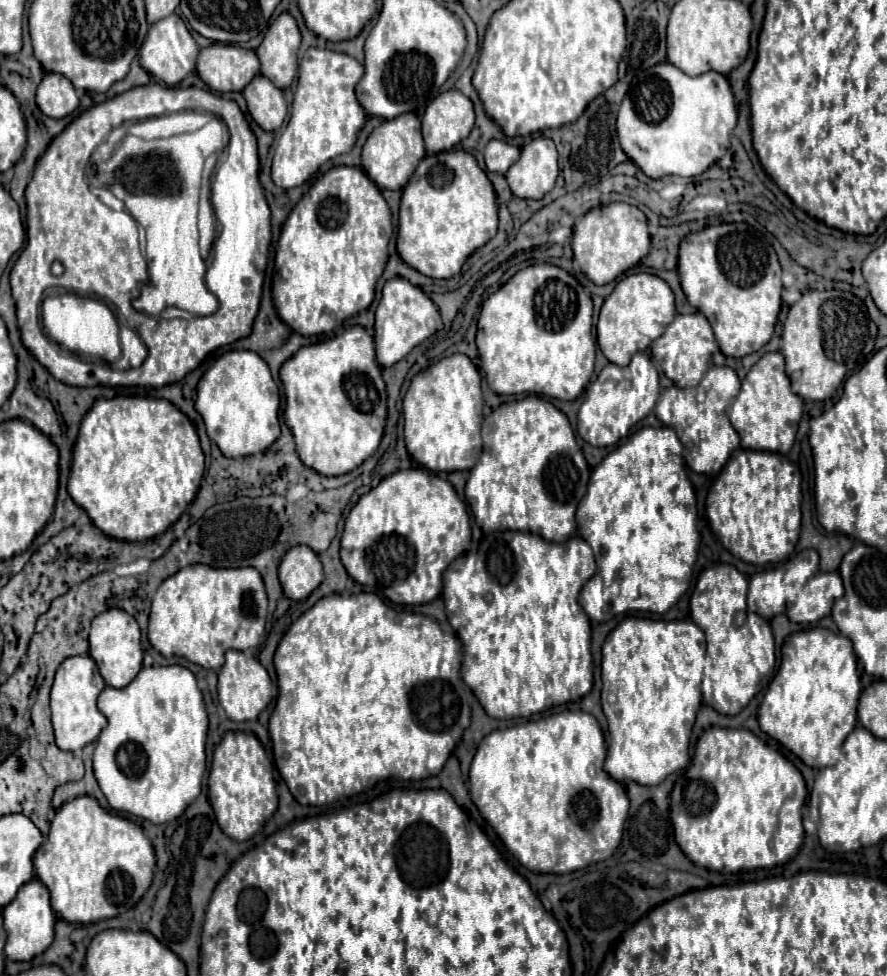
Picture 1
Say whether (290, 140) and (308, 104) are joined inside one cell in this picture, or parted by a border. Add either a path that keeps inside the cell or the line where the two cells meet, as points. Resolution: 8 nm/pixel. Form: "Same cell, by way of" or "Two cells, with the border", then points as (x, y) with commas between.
Same cell, by way of (287, 136)

